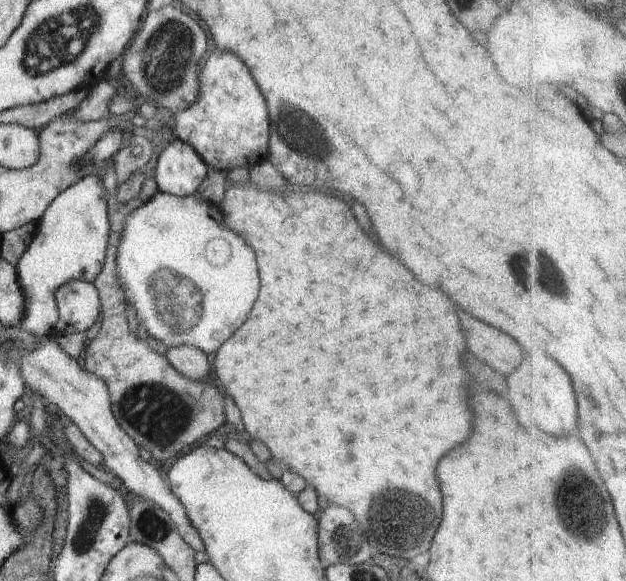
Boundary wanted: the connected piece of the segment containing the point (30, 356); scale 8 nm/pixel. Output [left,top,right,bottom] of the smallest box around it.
[18,334,206,552]

